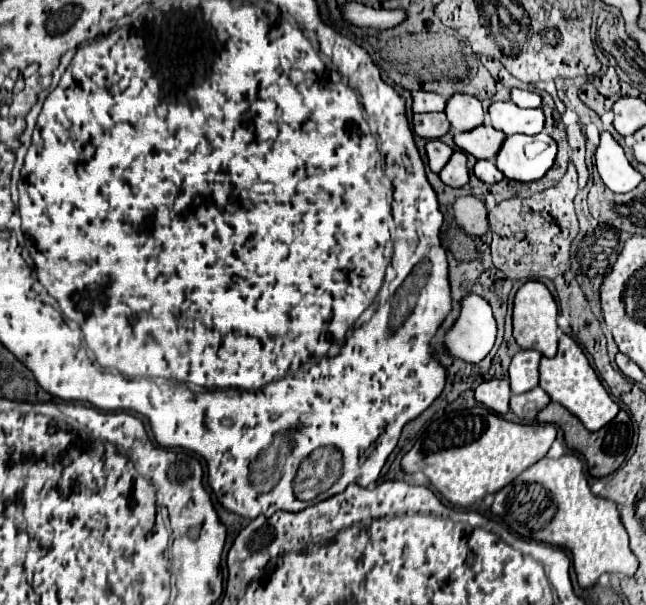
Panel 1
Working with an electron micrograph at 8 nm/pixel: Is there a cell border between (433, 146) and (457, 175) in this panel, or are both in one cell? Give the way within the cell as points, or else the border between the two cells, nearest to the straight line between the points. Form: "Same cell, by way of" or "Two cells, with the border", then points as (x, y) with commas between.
Two cells, with the border (439, 174), (440, 171), (445, 166), (447, 166), (448, 161), (452, 158), (452, 155), (455, 152)

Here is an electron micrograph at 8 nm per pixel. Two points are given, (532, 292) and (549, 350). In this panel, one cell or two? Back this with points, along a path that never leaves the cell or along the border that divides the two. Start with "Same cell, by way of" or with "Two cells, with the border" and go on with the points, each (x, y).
Same cell, by way of (541, 321)

